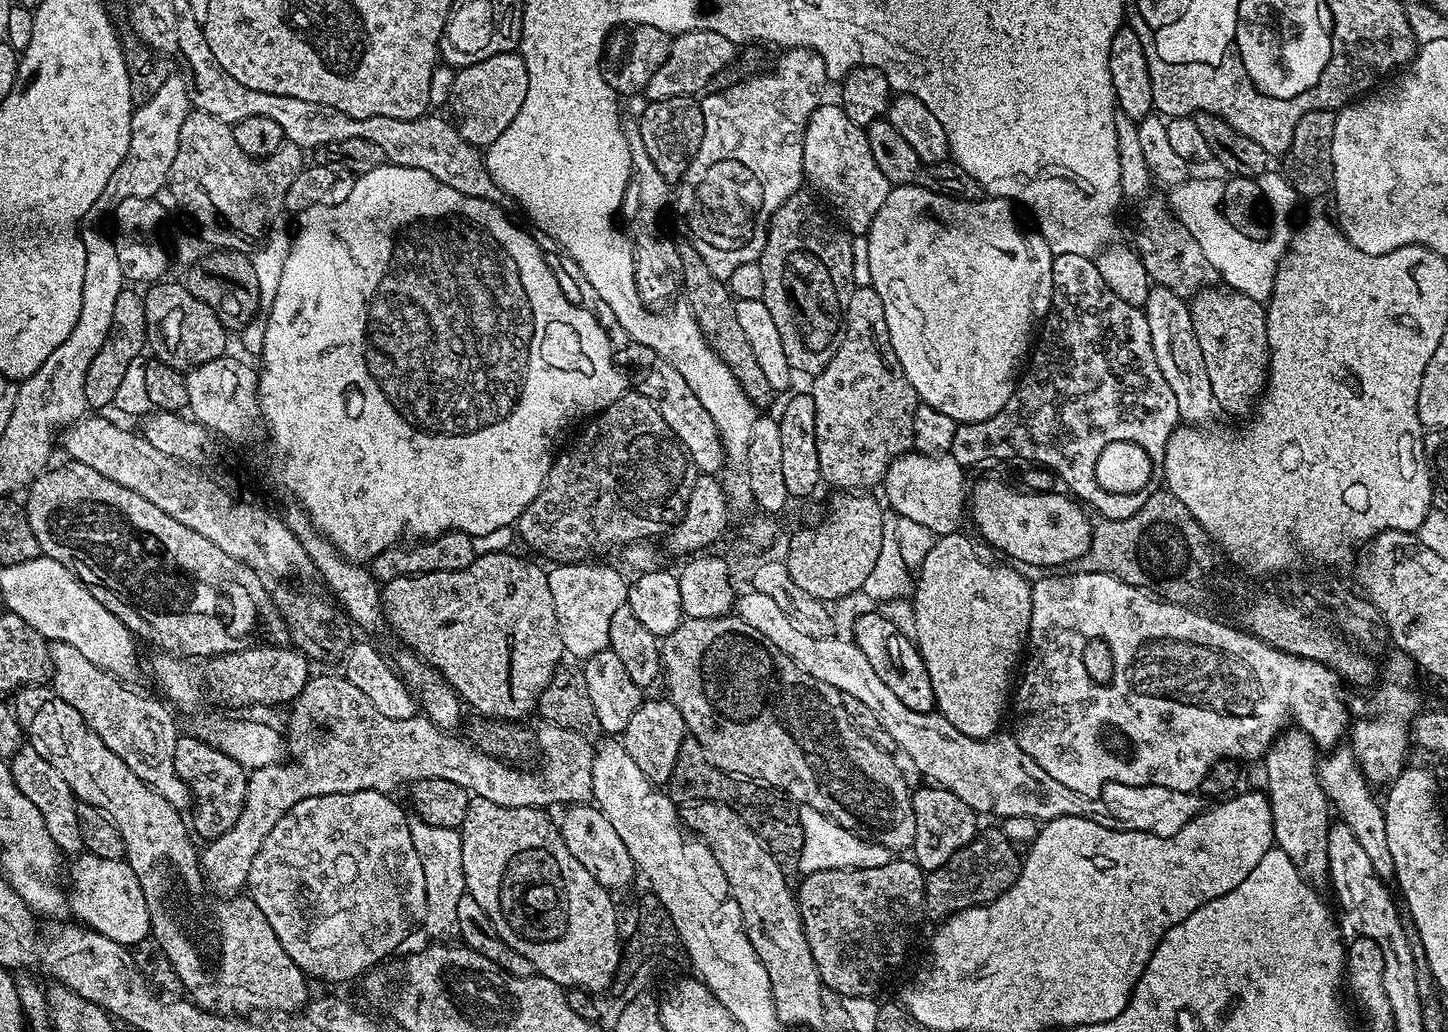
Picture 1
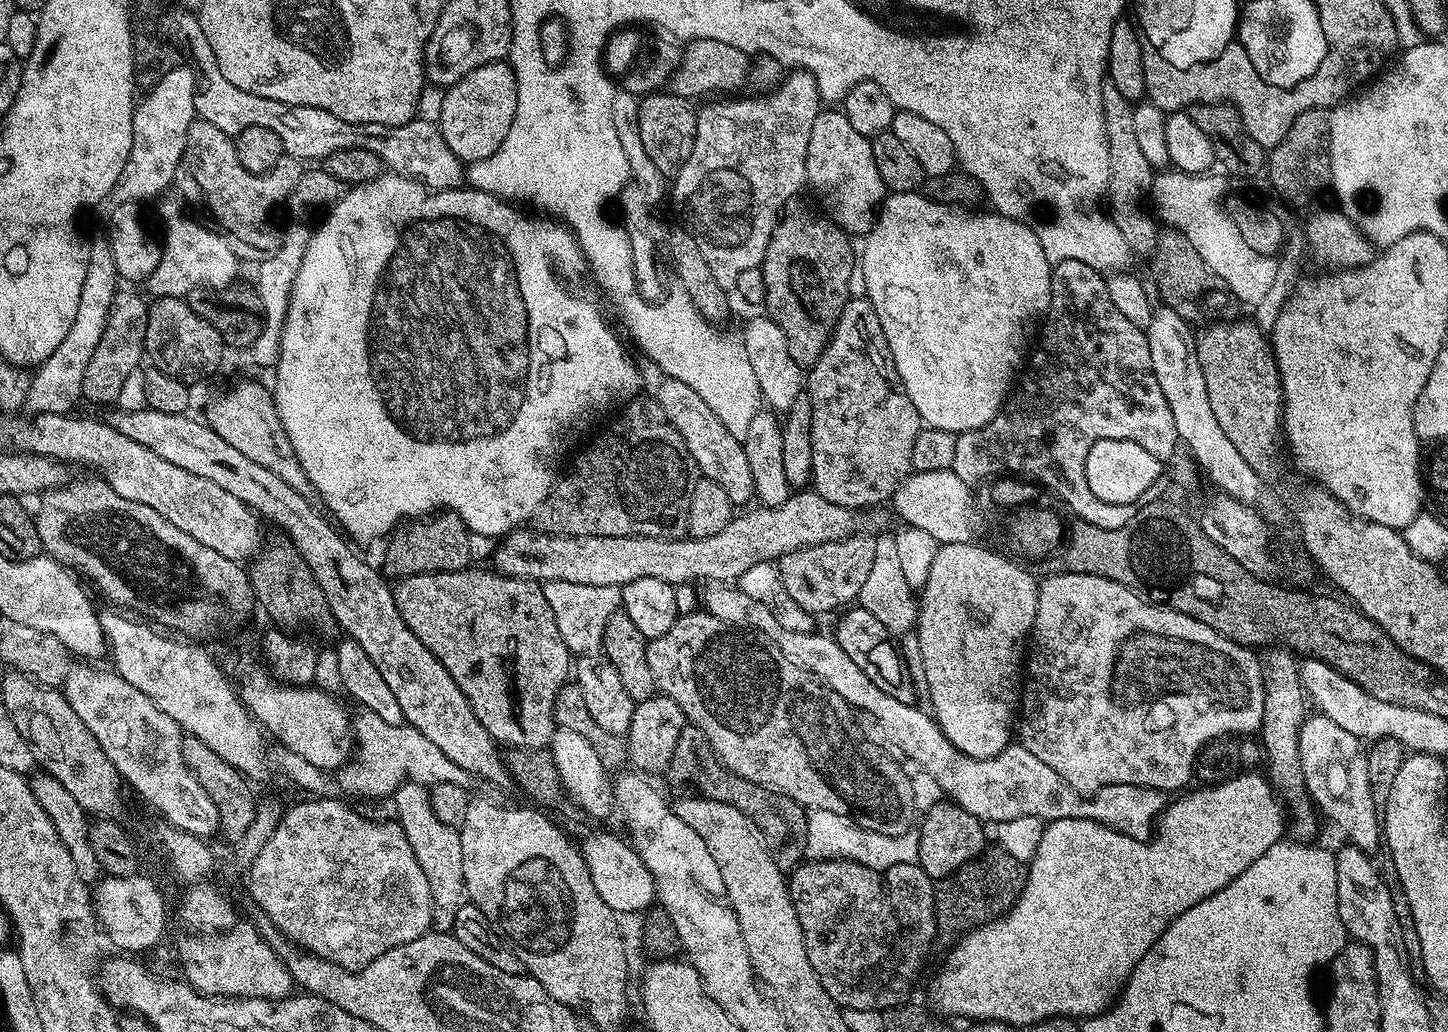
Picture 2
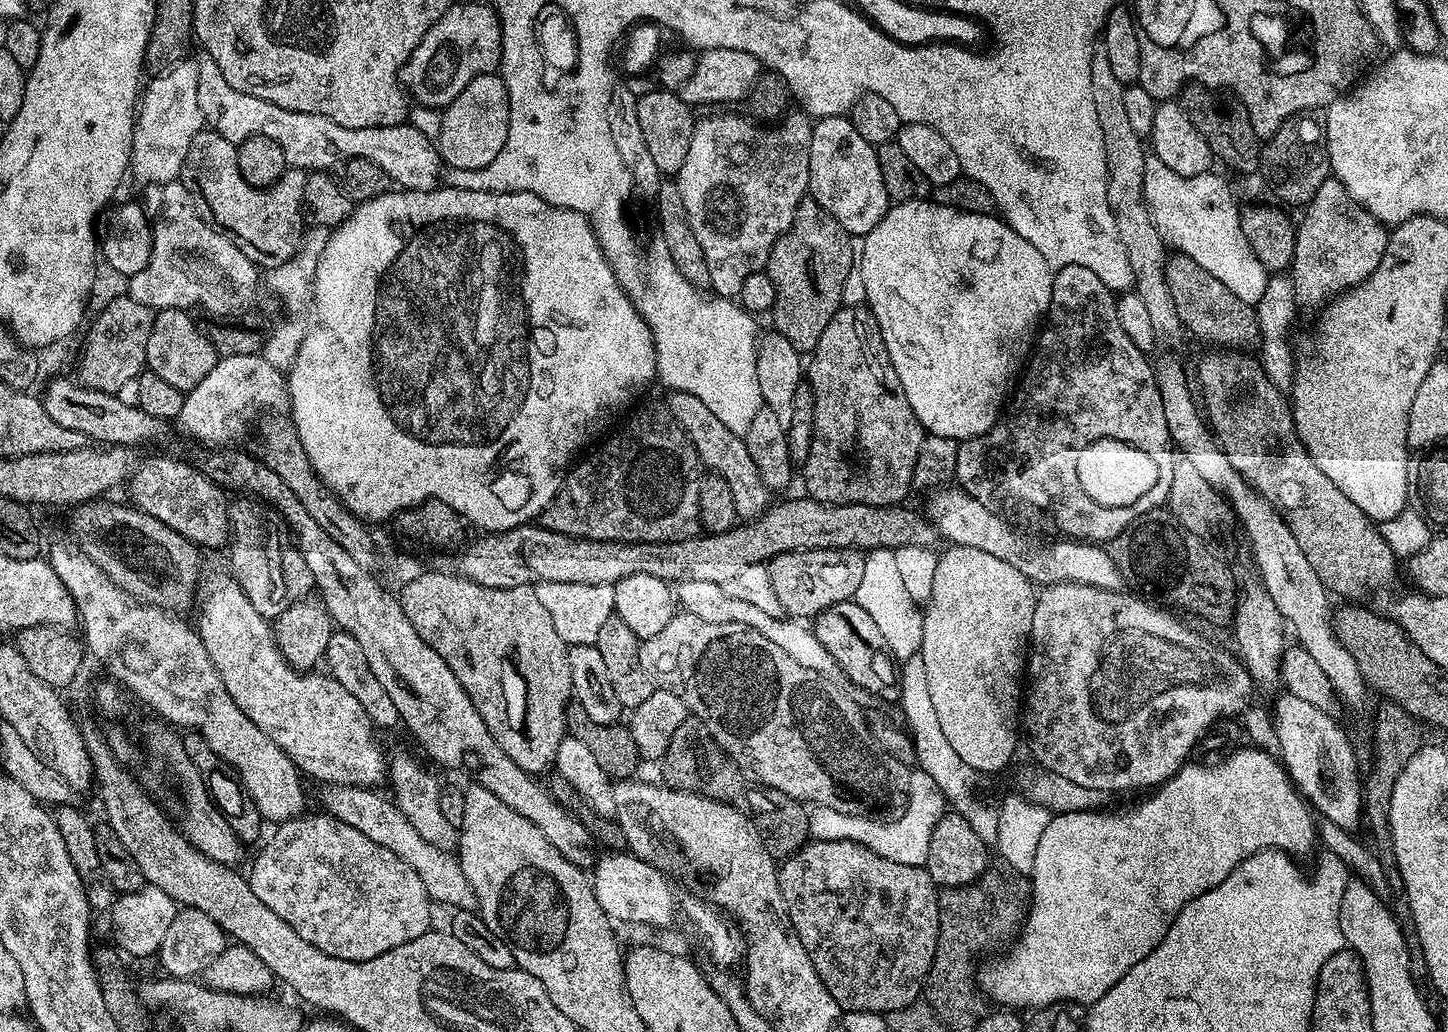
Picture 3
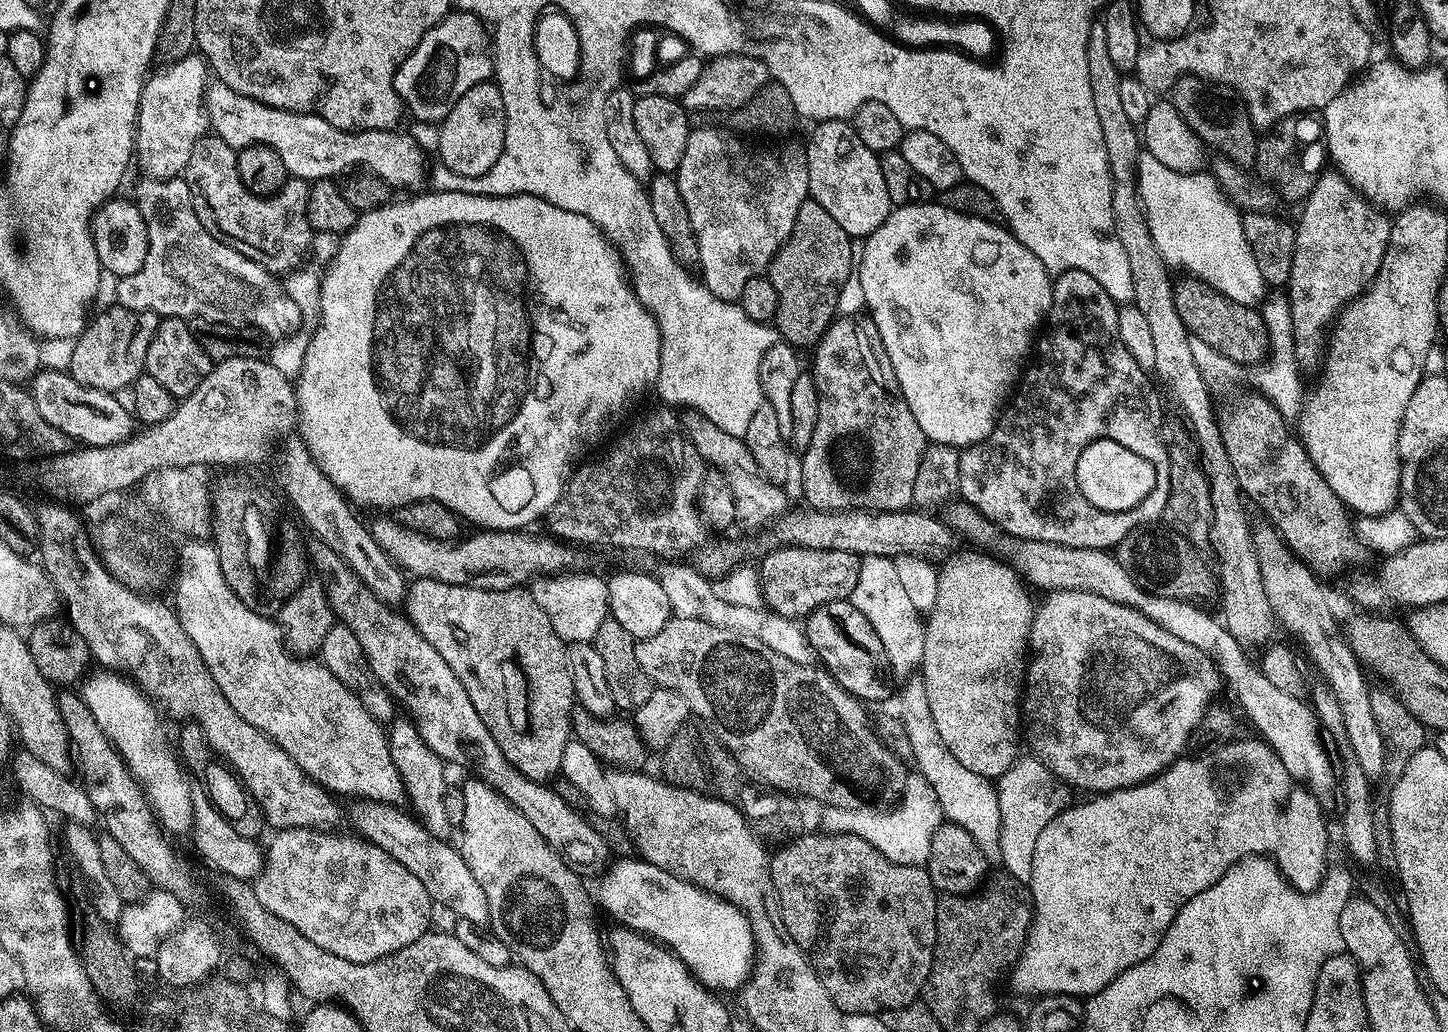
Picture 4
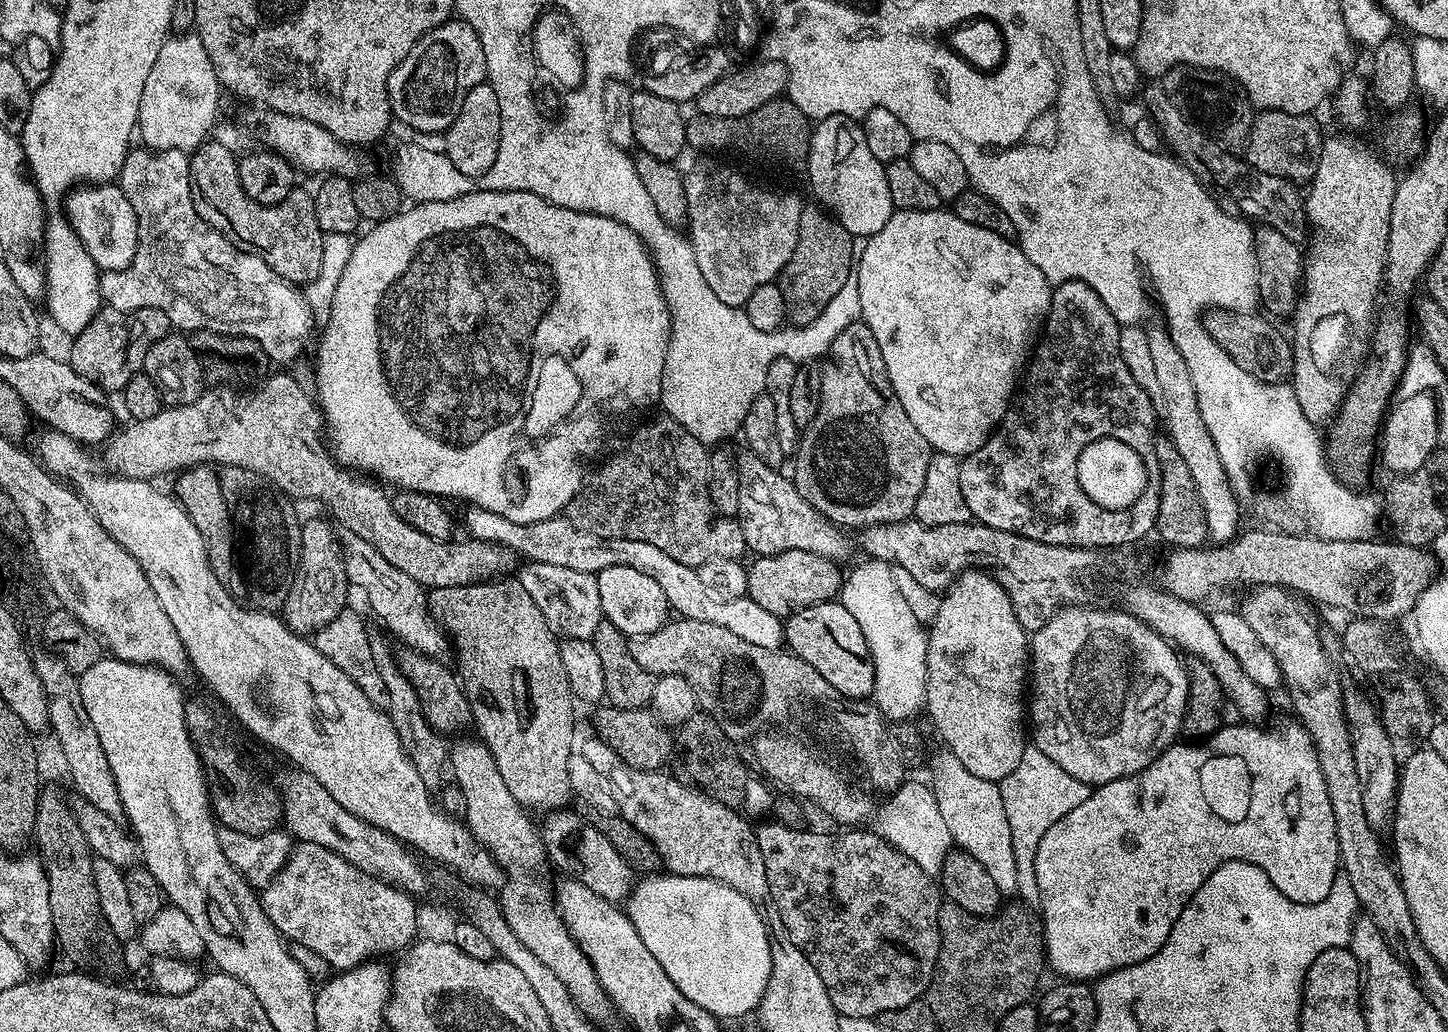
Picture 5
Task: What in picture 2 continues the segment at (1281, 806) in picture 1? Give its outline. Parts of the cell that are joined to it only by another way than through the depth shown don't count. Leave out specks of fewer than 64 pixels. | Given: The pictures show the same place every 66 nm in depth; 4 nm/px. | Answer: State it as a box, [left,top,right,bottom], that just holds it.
[1264,651,1318,842]

